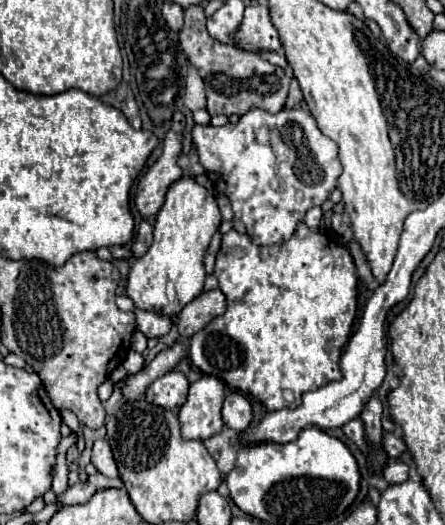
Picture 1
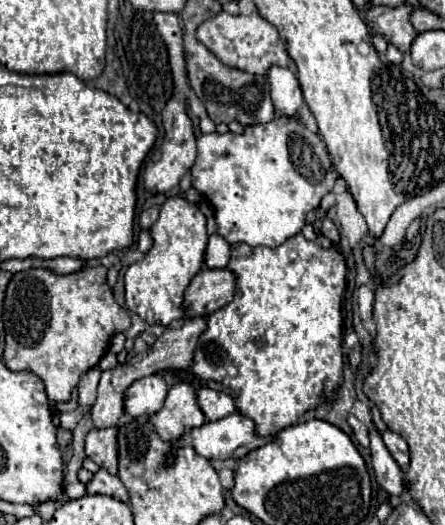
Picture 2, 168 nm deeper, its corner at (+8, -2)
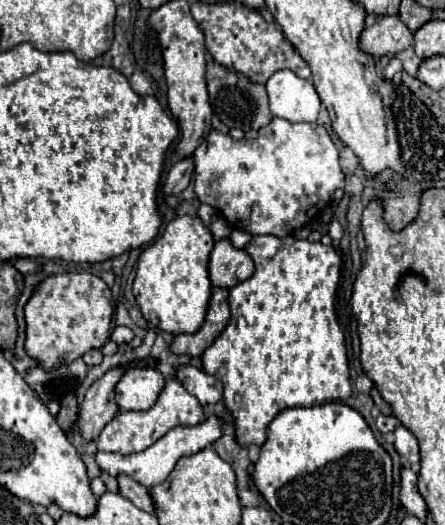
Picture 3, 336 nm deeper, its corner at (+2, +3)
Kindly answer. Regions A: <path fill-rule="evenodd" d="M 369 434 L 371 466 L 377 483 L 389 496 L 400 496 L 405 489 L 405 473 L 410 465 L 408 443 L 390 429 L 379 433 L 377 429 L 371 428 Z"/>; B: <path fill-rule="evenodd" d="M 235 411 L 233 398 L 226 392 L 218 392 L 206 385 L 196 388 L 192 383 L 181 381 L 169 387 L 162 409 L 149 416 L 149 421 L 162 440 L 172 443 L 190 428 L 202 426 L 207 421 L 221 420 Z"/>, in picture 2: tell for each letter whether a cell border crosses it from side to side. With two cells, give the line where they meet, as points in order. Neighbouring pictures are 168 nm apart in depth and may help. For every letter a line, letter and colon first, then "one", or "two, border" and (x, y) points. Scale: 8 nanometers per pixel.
A: two, border (381, 433), (381, 439), (389, 454), (405, 472)
B: two, border (197, 388), (195, 390), (195, 403), (207, 420)

